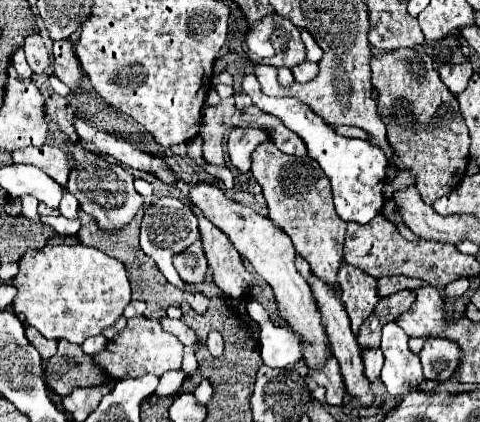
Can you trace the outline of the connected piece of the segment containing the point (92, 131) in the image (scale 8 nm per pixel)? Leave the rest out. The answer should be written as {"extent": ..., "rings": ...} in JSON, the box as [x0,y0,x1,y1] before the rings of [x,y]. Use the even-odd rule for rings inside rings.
{"extent":[75,115,177,185],"rings":[[[75,115],[75,129],[77,129],[81,141],[83,141],[87,147],[91,147],[91,149],[95,149],[95,151],[99,151],[99,153],[103,153],[103,155],[107,155],[107,157],[113,157],[113,159],[117,159],[119,163],[129,165],[129,167],[133,167],[133,169],[151,171],[151,173],[157,175],[161,181],[175,185],[177,177],[167,169],[167,165],[165,165],[161,159],[157,159],[157,157],[153,157],[153,155],[149,155],[149,153],[139,151],[137,147],[133,147],[133,145],[127,143],[125,139],[119,139],[119,137],[115,137],[115,135],[111,135],[111,133],[105,133],[105,131],[101,131],[101,129],[97,129],[97,127],[91,125],[89,121],[81,119],[79,115]]]}

